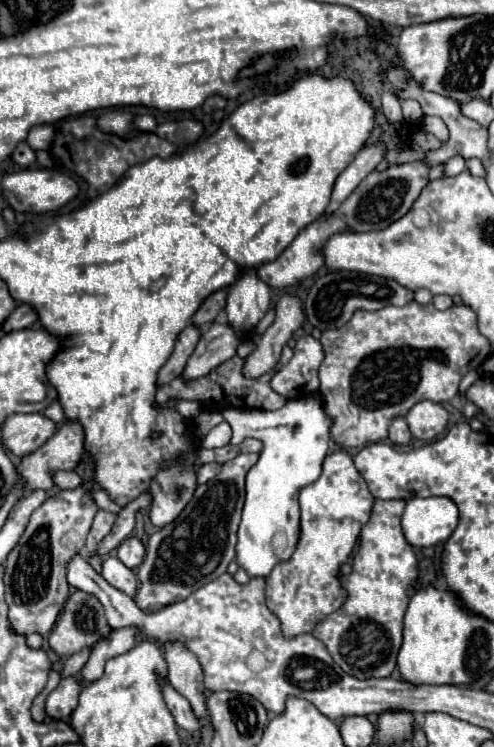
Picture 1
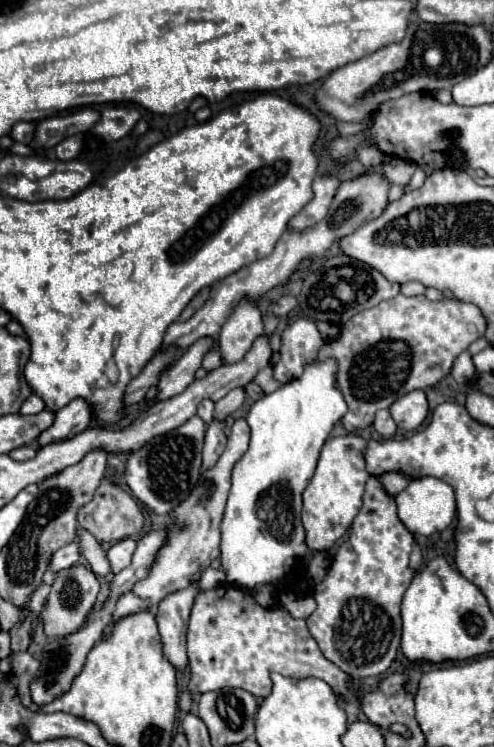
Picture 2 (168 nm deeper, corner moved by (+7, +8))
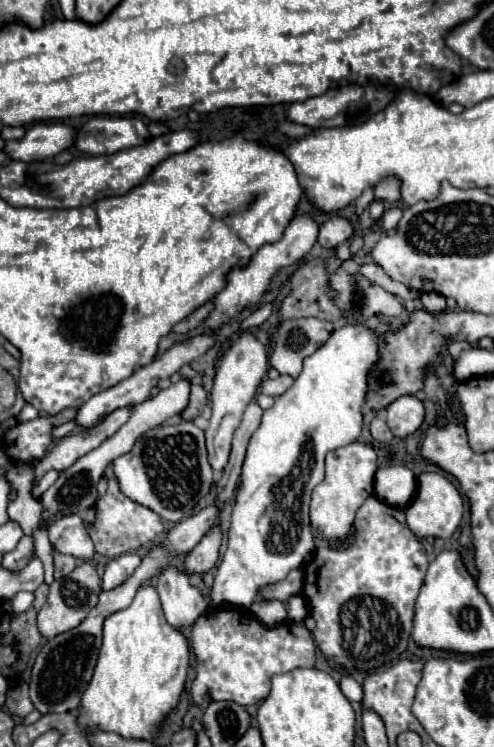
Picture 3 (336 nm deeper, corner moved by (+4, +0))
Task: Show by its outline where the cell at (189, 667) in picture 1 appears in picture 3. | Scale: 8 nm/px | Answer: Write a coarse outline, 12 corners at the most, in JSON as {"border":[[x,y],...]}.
{"border":[[175,566],[159,574],[157,592],[167,622],[189,628],[211,606]]}

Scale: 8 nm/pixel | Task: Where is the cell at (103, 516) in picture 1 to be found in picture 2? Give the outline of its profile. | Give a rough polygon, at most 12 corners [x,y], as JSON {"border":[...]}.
{"border":[[110,478],[78,512],[98,542],[144,528],[142,506]]}

